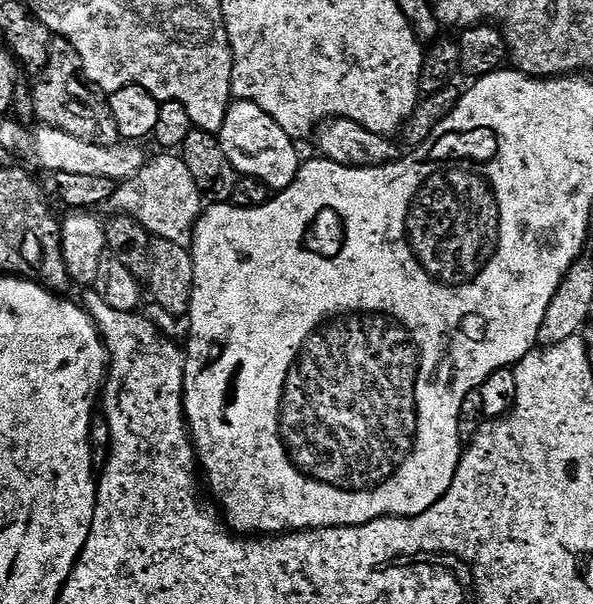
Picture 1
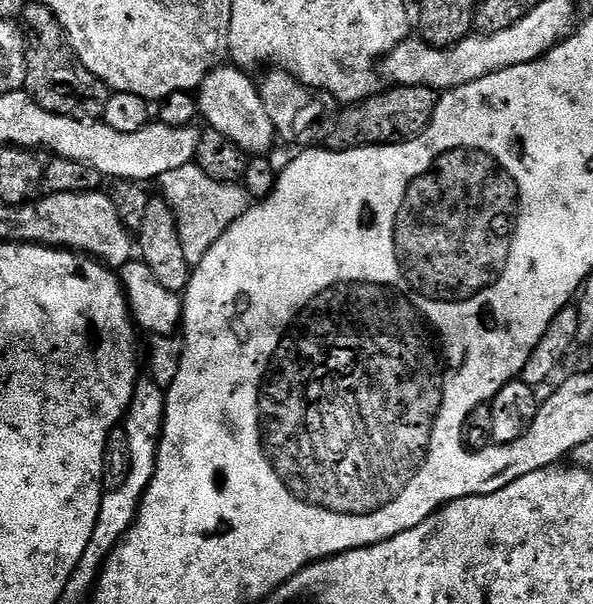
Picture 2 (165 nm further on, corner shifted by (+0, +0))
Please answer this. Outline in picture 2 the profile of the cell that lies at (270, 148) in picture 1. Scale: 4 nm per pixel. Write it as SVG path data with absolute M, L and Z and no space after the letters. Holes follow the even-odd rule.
M235 66L215 68L199 86L198 112L207 127L226 134L244 153L264 154L277 139L276 128L270 122L270 114L266 114L257 81L248 76L247 71Z

